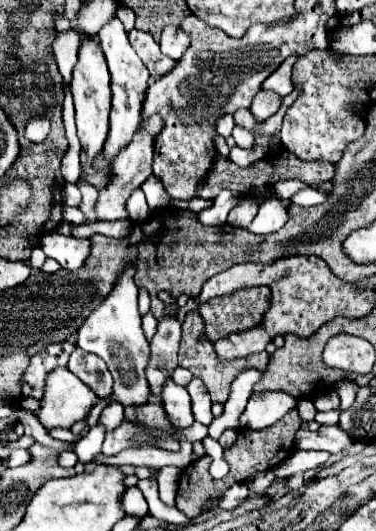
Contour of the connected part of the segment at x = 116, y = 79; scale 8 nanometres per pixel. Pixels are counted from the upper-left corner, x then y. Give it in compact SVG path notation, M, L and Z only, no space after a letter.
M113 18L109 24L103 26L103 30L99 32L99 40L101 40L101 48L103 48L103 56L107 60L109 72L111 72L111 92L113 92L113 108L111 108L111 128L109 128L109 138L105 142L105 150L103 156L95 162L95 168L103 168L109 162L113 162L113 158L121 152L121 148L131 140L131 136L135 134L137 126L139 126L139 118L141 118L141 110L143 110L143 96L147 94L147 82L149 82L149 72L145 68L145 64L139 60L139 56L135 54L135 50L131 48L127 34L123 30L123 24Z

